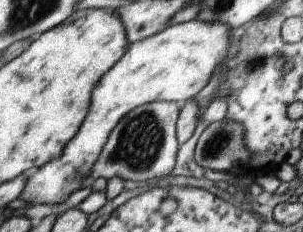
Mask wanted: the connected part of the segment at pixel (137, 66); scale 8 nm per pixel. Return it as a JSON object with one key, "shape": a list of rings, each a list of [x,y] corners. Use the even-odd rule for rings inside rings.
{"shape":[[[200,19],[168,26],[139,41],[129,40],[124,55],[104,75],[100,75],[96,87],[92,89],[88,113],[84,115],[76,135],[64,145],[64,149],[60,151],[60,157],[48,161],[46,165],[40,165],[40,167],[26,171],[26,183],[24,183],[24,189],[18,198],[28,204],[26,207],[58,204],[66,201],[74,191],[82,188],[84,179],[92,171],[94,161],[100,157],[100,151],[104,149],[104,143],[106,143],[110,131],[124,115],[130,113],[135,107],[146,105],[146,103],[174,101],[174,103],[181,104],[194,95],[200,94],[203,87],[212,82],[214,73],[219,70],[221,62],[227,58],[228,45],[230,45],[230,29],[224,23],[208,23],[208,21],[200,21]]]}

